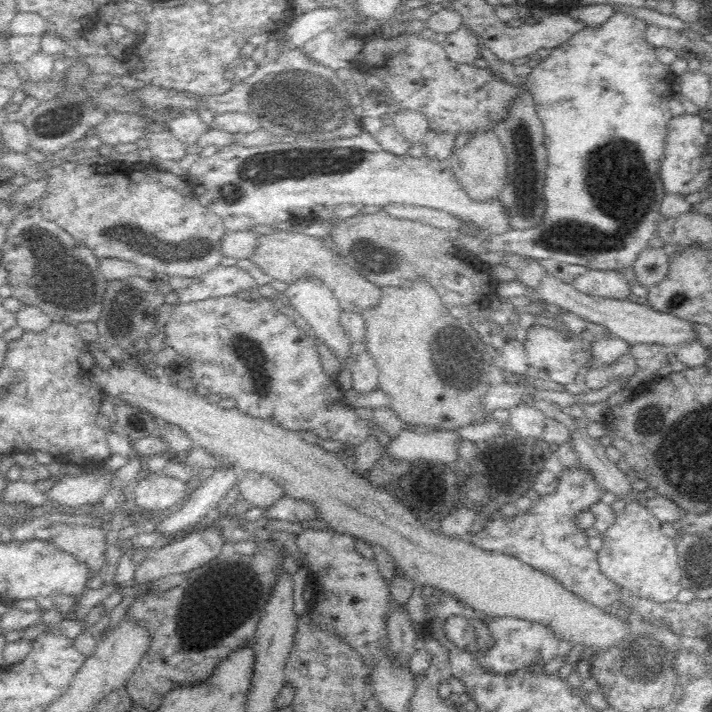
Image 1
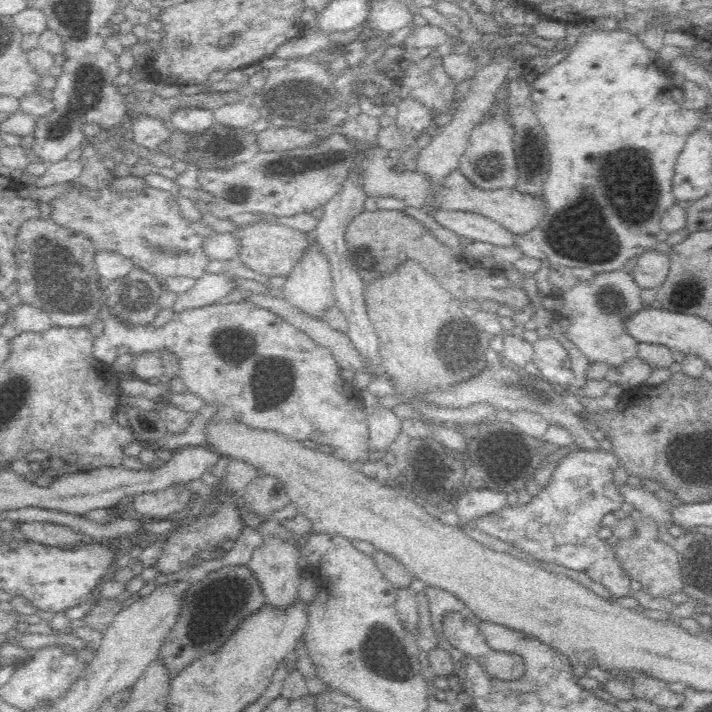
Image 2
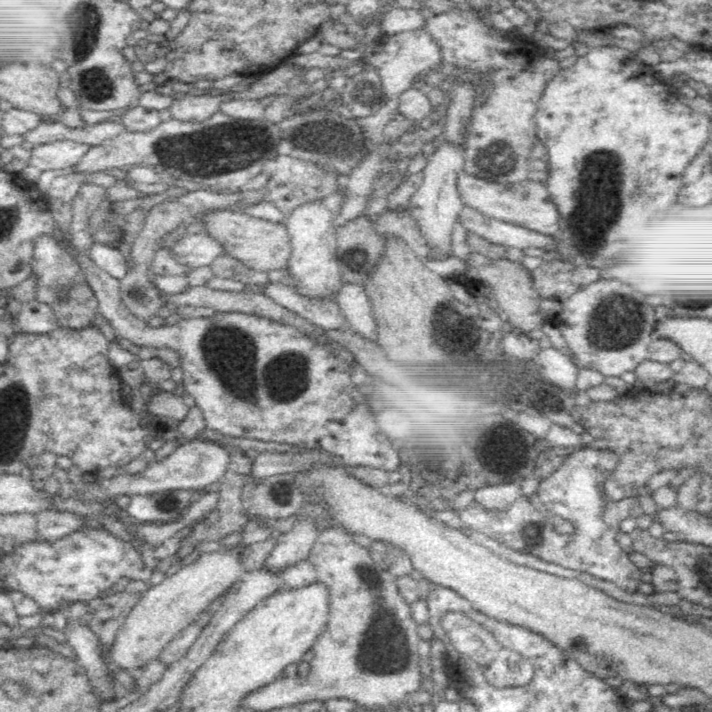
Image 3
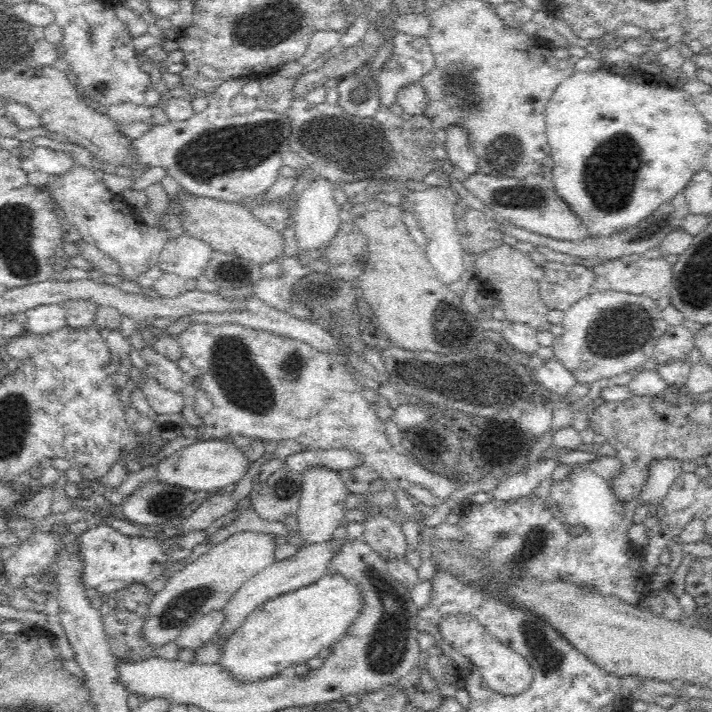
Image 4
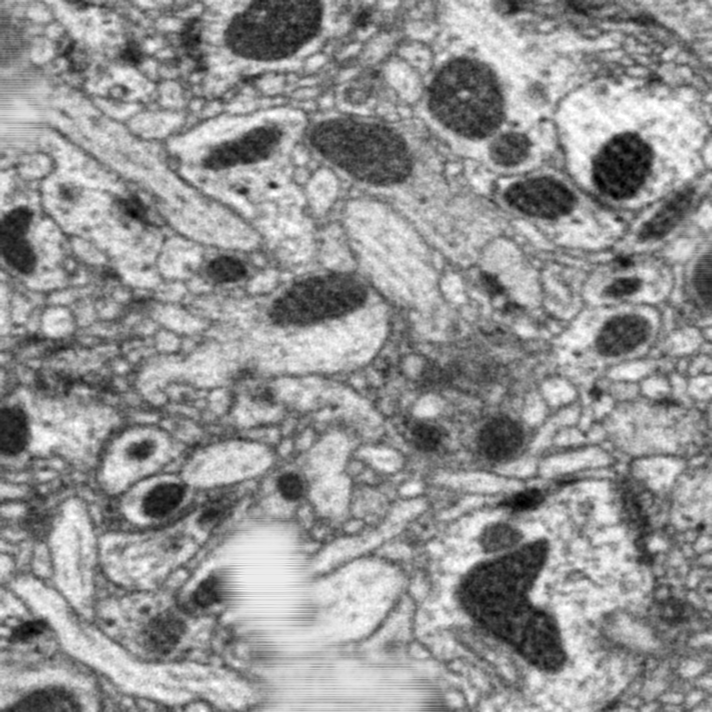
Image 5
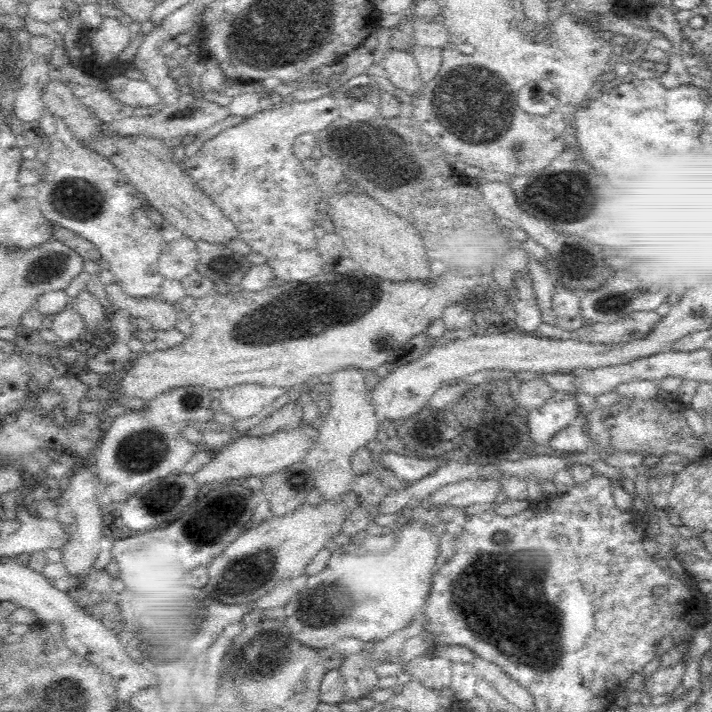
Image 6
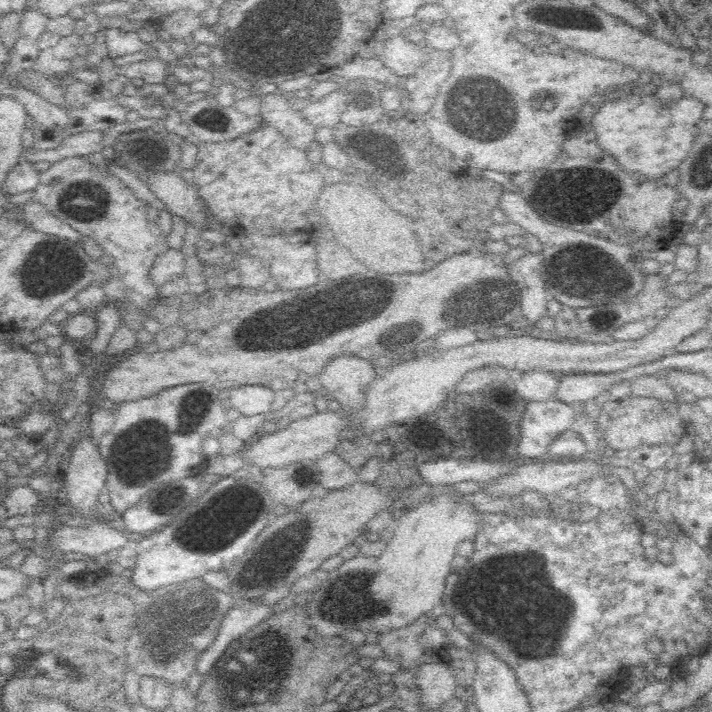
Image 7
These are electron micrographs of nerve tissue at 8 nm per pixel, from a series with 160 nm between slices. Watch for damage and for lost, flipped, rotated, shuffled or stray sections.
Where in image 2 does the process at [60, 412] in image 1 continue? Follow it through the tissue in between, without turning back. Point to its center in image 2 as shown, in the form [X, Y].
[52, 396]

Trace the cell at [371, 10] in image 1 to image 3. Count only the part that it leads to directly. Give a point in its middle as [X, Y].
[397, 21]

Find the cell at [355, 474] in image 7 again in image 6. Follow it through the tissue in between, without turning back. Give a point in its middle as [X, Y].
[351, 424]

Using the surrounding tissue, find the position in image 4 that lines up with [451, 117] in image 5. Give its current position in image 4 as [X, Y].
[451, 117]

